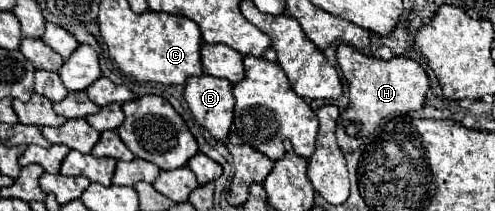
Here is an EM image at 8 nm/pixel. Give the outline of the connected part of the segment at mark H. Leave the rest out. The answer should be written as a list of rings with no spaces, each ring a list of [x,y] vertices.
[[[339,44],[337,62],[349,84],[349,106],[341,112],[337,120],[337,144],[343,152],[353,152],[361,138],[373,132],[381,120],[404,116],[423,108],[425,94],[429,90],[429,78],[421,64],[417,64],[415,60],[405,56],[379,60],[357,52],[349,44]]]

